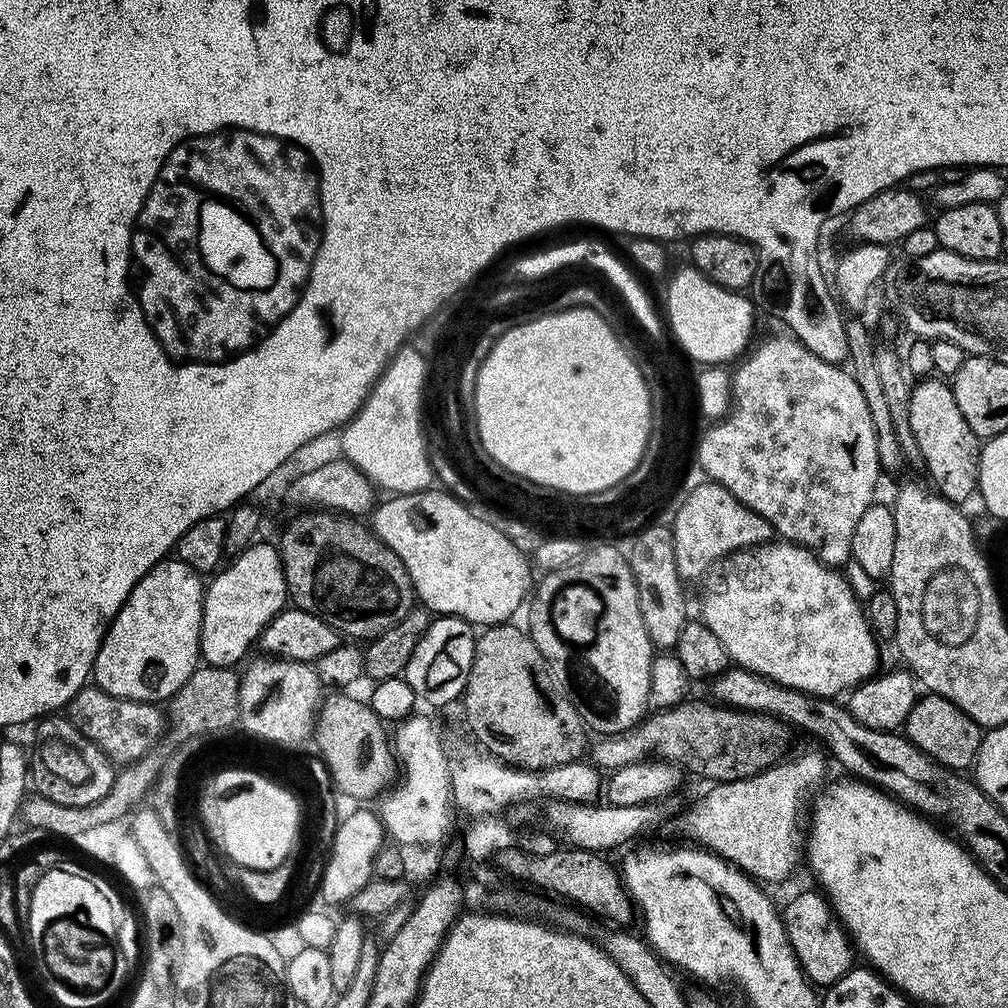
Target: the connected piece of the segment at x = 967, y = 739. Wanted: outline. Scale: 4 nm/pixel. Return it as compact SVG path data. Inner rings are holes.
M933 692L921 695L914 702L902 732L915 748L922 750L929 760L935 760L945 770L960 774L965 771L963 768L971 769L976 763L982 729L970 714L954 706L950 698L942 698Z

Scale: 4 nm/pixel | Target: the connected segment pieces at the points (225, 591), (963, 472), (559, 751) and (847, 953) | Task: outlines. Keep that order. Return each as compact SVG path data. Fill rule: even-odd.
M253 542L242 555L231 557L228 568L227 564L221 567L207 581L200 631L200 655L205 665L236 668L239 660L249 655L248 647L259 641L266 625L289 603L279 547L260 543Z
M924 378L911 385L910 427L914 432L915 441L918 442L918 448L922 452L923 471L928 472L929 478L932 479L931 487L945 500L957 506L963 505L963 500L968 500L971 496L975 497L980 482L982 441L974 434L974 430L970 430L966 418L962 418L962 410L958 410L958 402L954 402L951 383L940 378Z
M505 622L485 627L477 635L474 662L462 697L464 720L485 753L513 768L544 772L581 759L589 747L590 732L549 670L542 650L520 628L516 622Z
M823 891L800 892L785 908L782 908L784 929L790 938L790 946L800 963L800 969L809 984L826 990L834 982L838 982L852 971L854 961L854 945L847 929L844 928L835 909L828 902Z

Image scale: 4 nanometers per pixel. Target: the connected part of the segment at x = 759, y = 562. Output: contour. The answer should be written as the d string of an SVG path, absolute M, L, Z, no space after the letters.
M769 542L733 552L703 577L703 584L699 615L714 630L718 642L726 646L728 659L735 667L750 670L787 688L825 698L847 693L877 675L881 667L881 645L868 627L861 601L848 585L847 575L822 563L799 544Z

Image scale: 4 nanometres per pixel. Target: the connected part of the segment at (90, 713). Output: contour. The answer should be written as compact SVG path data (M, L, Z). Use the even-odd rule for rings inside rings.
M95 686L80 688L66 706L66 719L75 726L98 750L108 755L113 765L132 764L146 753L153 751L164 732L166 712L159 703L147 700L127 700Z

